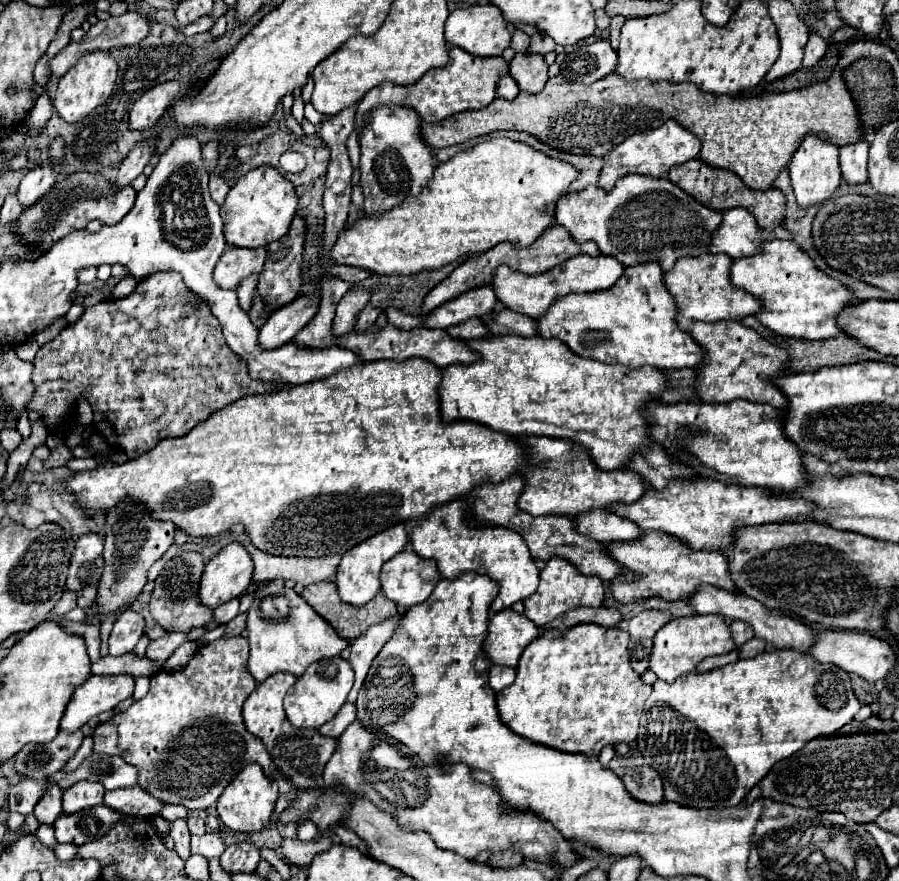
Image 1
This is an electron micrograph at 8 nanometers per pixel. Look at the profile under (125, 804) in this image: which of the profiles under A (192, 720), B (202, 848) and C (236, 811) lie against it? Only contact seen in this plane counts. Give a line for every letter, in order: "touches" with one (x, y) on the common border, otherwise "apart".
A: touches (150, 794)
B: apart
C: apart

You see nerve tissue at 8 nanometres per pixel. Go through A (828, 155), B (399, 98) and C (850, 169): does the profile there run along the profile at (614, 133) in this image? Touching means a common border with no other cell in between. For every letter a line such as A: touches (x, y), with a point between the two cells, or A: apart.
A: touches (812, 135)
B: touches (458, 113)
C: touches (851, 142)

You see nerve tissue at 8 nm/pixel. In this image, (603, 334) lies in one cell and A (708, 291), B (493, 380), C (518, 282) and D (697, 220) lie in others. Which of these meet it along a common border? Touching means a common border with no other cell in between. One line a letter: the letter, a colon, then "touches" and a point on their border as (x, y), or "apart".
A: touches (674, 303)
B: touches (598, 359)
C: touches (582, 292)
D: touches (647, 261)

